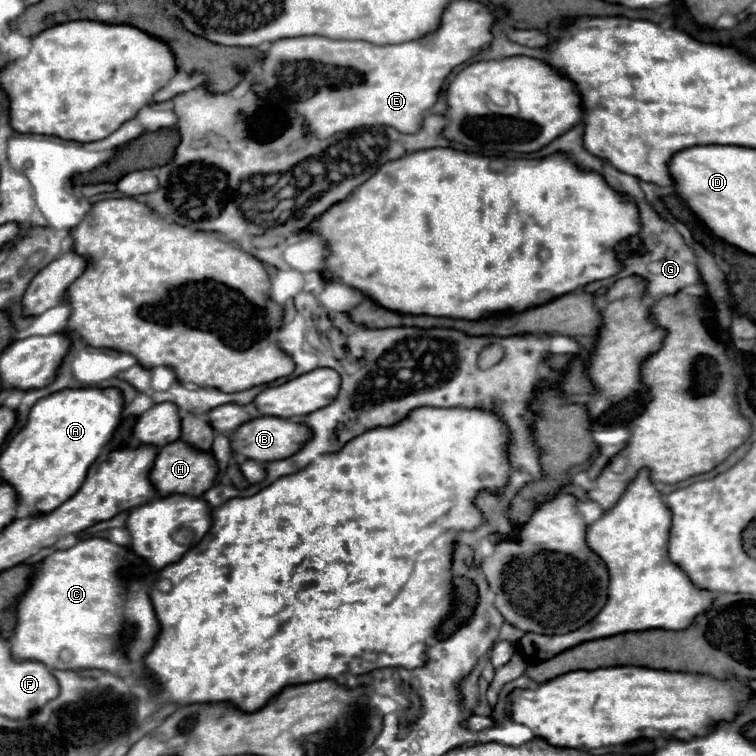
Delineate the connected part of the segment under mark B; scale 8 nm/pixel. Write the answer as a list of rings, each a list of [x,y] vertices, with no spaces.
[[[258,416],[254,420],[244,422],[236,430],[236,434],[232,436],[232,450],[236,454],[250,458],[250,460],[274,462],[274,460],[282,460],[282,458],[296,454],[310,438],[312,438],[312,432],[306,424],[286,420],[286,418],[278,418],[278,416]]]

